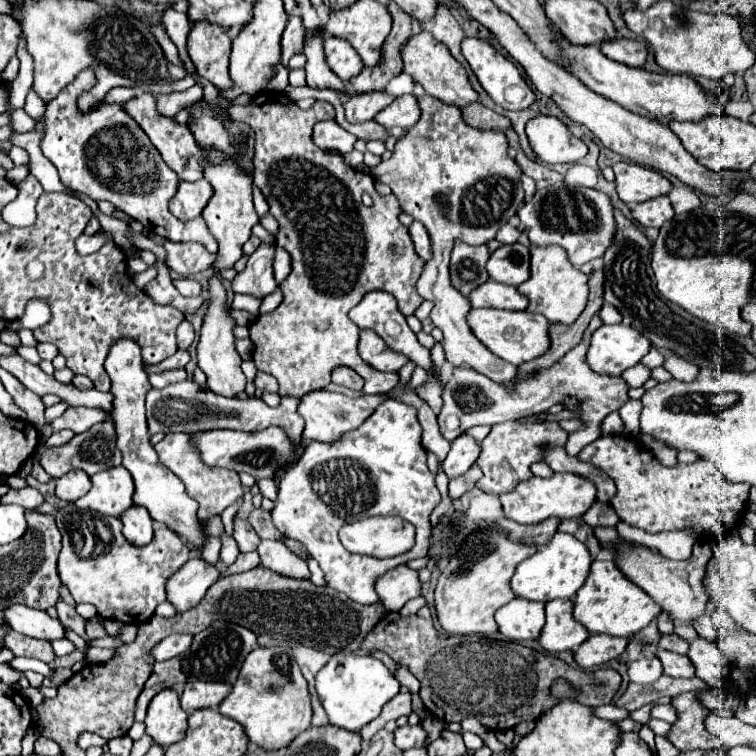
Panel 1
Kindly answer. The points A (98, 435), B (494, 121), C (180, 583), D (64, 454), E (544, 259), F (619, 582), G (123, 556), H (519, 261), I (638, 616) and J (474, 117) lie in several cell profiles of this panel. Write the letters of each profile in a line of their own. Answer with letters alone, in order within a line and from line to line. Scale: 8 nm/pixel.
A D
B J
C
E
F I
G
H

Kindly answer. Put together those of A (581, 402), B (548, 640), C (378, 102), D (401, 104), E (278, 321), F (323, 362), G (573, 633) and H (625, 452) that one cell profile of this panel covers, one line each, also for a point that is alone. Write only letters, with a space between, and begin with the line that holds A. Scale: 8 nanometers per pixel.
A
B G
C
D
E F
H

